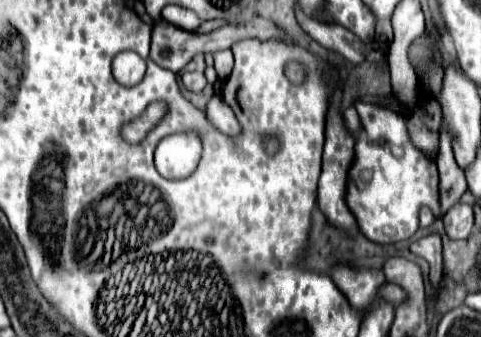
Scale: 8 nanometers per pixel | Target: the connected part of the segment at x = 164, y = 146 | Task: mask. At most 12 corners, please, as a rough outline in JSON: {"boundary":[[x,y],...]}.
{"boundary":[[197,134],[159,142],[154,164],[166,179],[189,176],[201,158]]}

